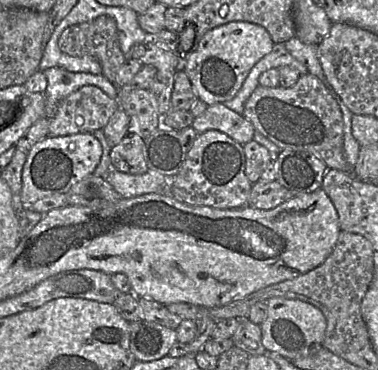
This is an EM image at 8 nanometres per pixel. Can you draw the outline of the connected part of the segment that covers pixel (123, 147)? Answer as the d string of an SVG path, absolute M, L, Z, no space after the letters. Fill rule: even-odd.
M132 115L126 136L110 150L112 169L130 174L147 173L144 144L145 138L139 135L139 119Z

